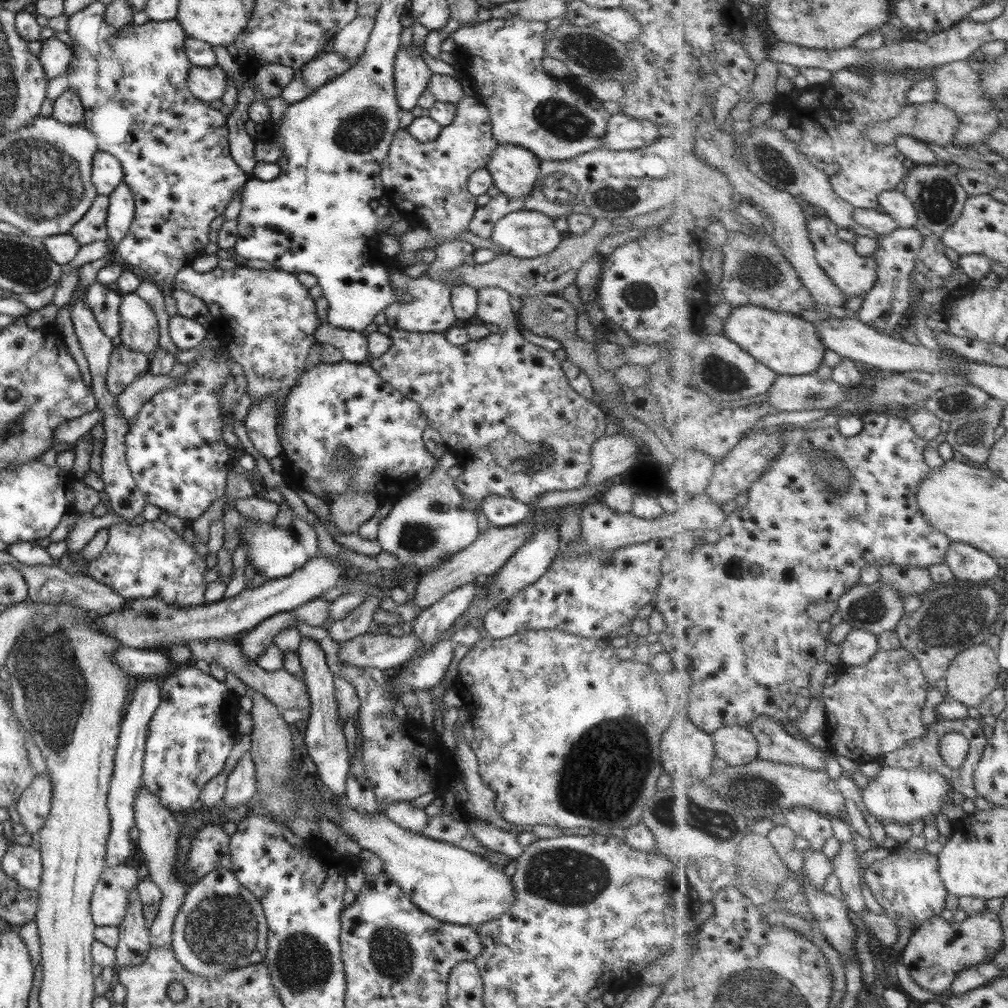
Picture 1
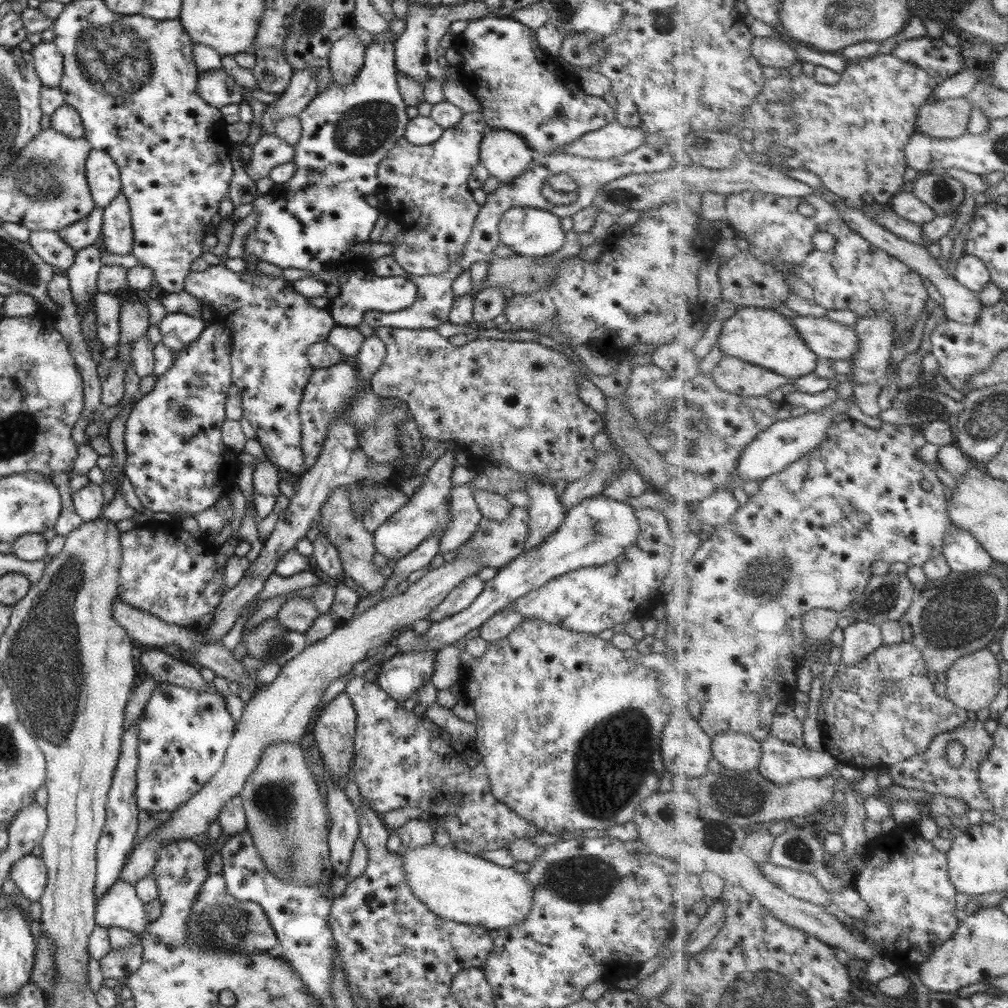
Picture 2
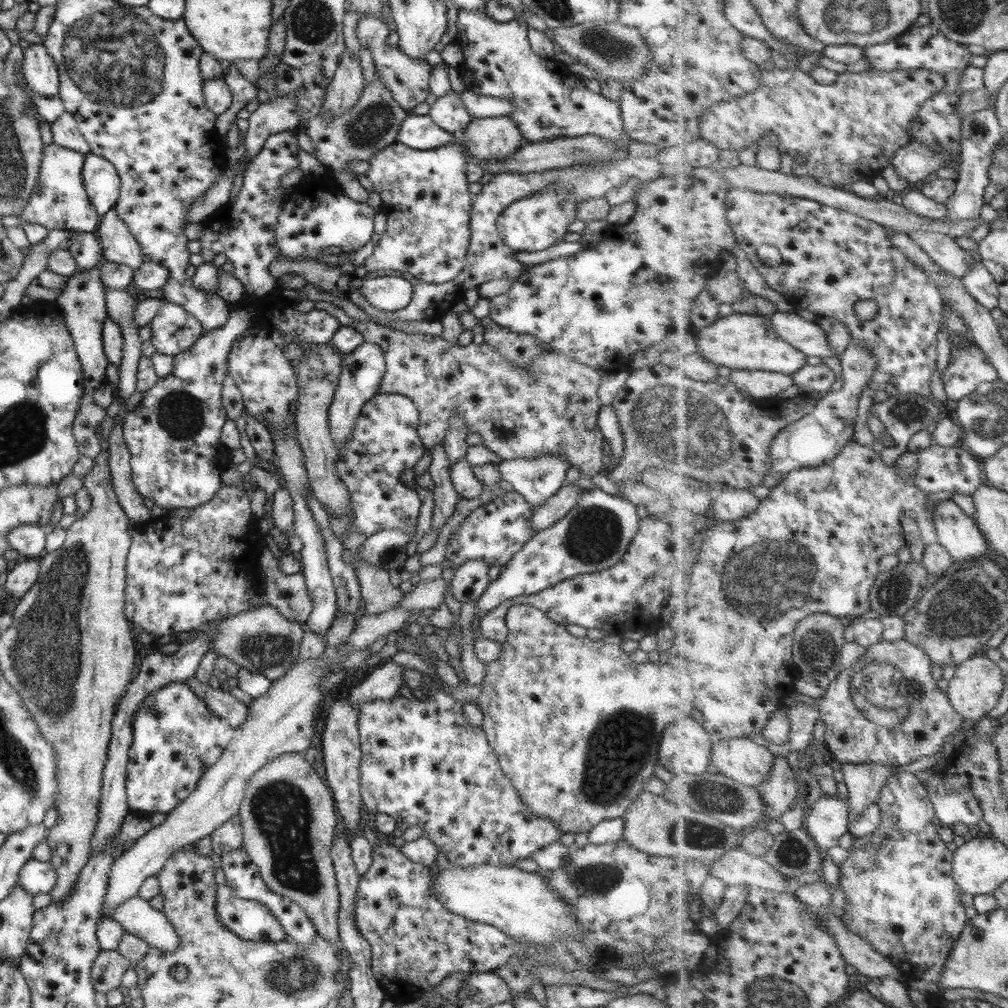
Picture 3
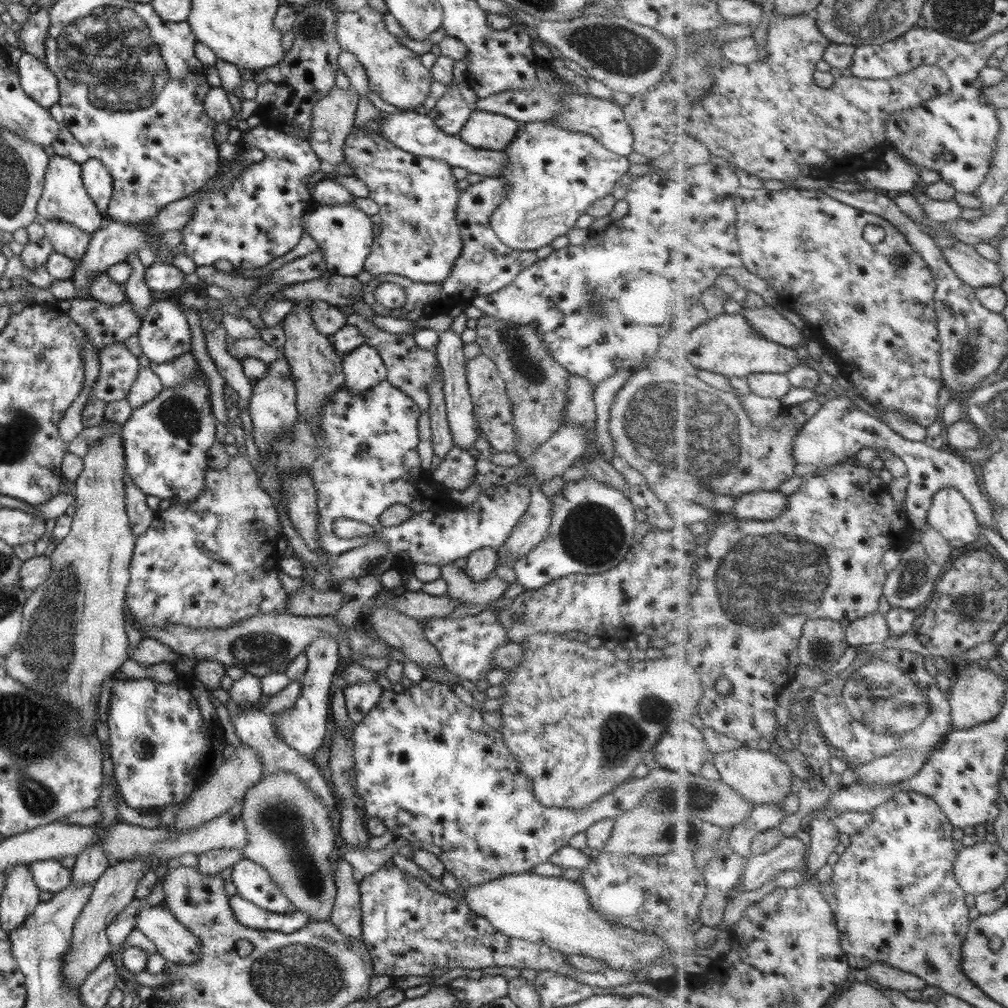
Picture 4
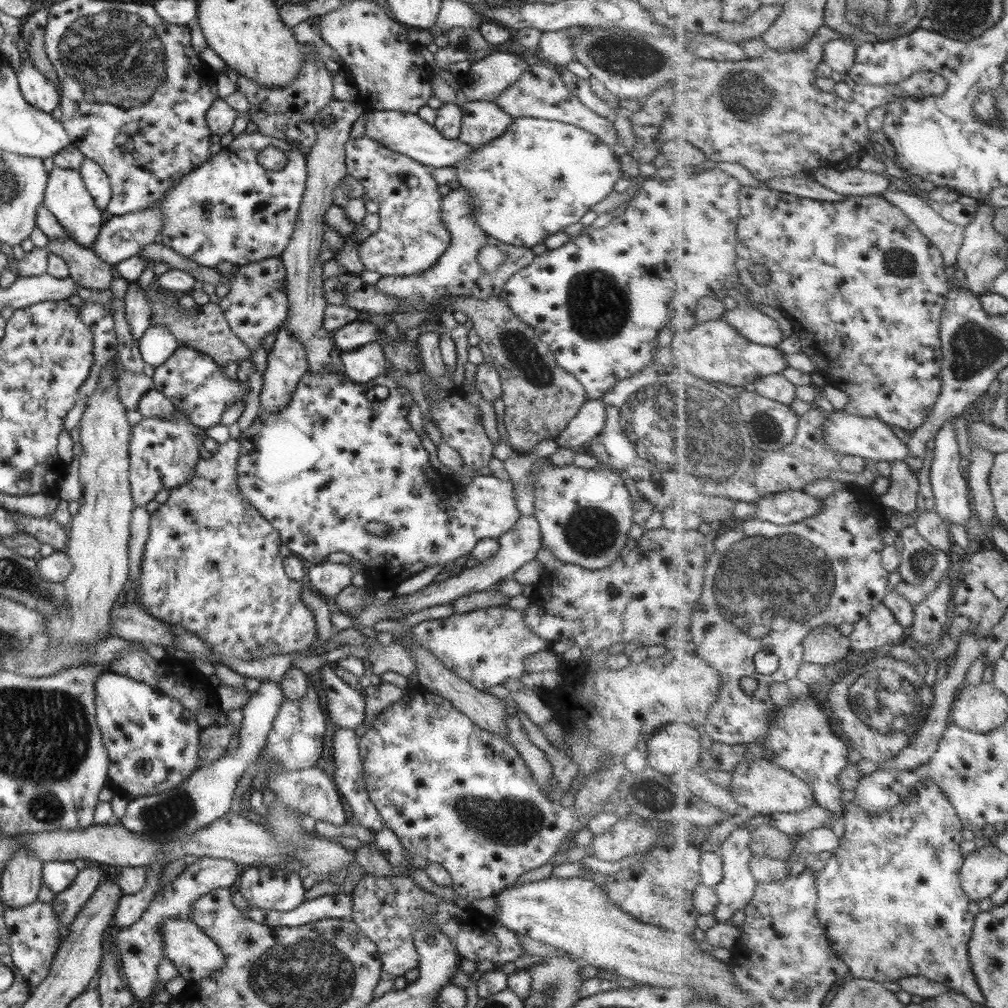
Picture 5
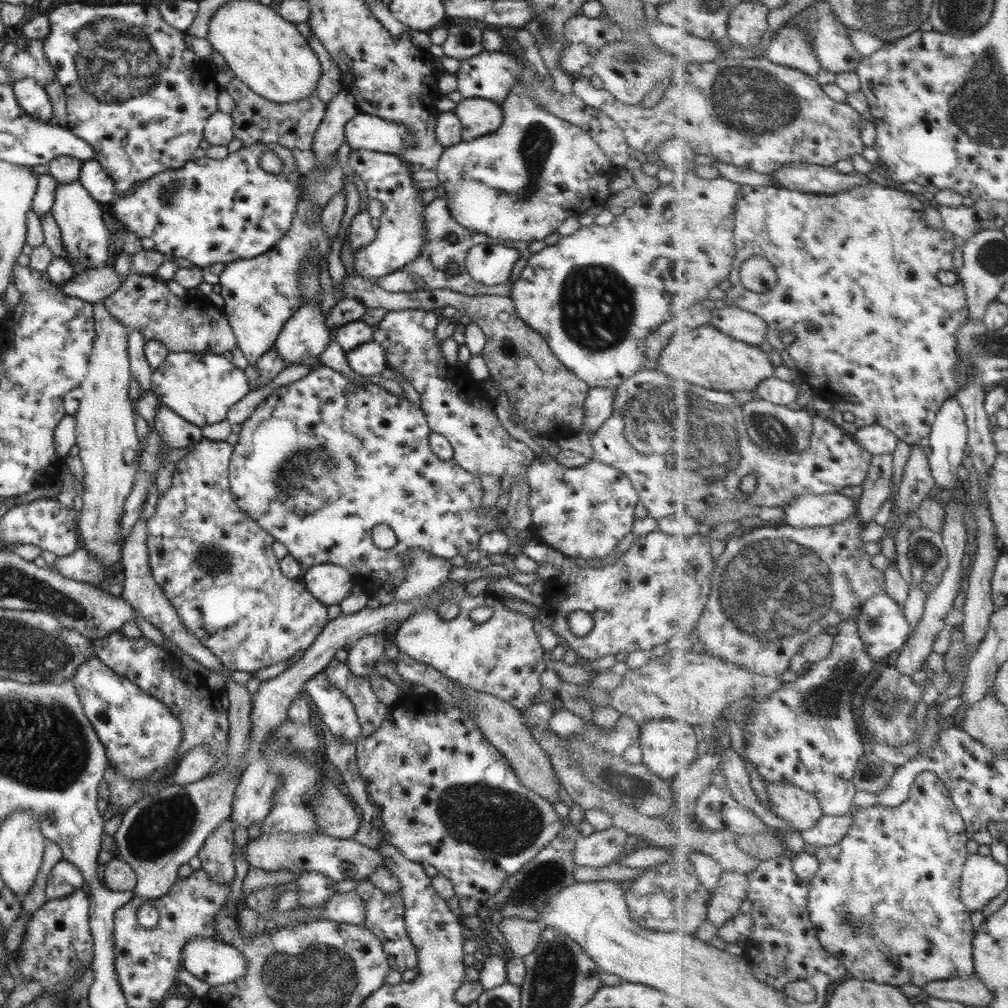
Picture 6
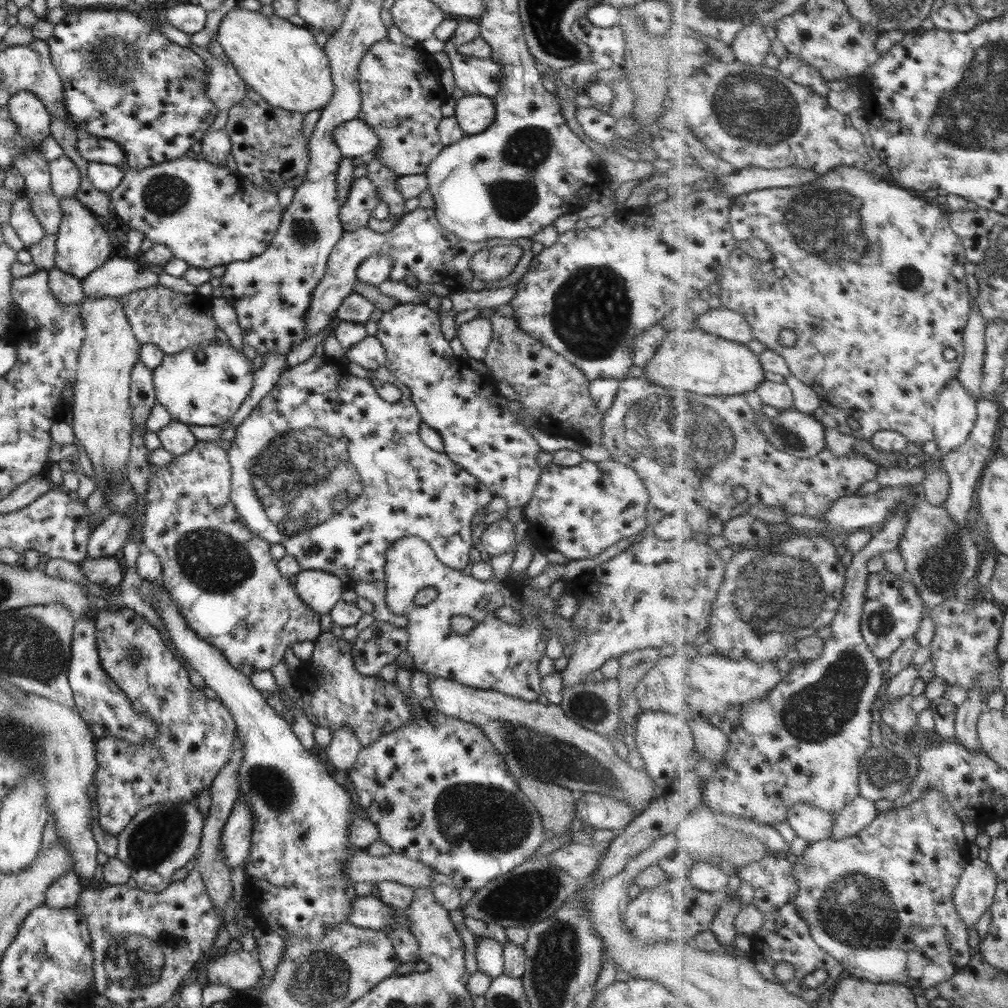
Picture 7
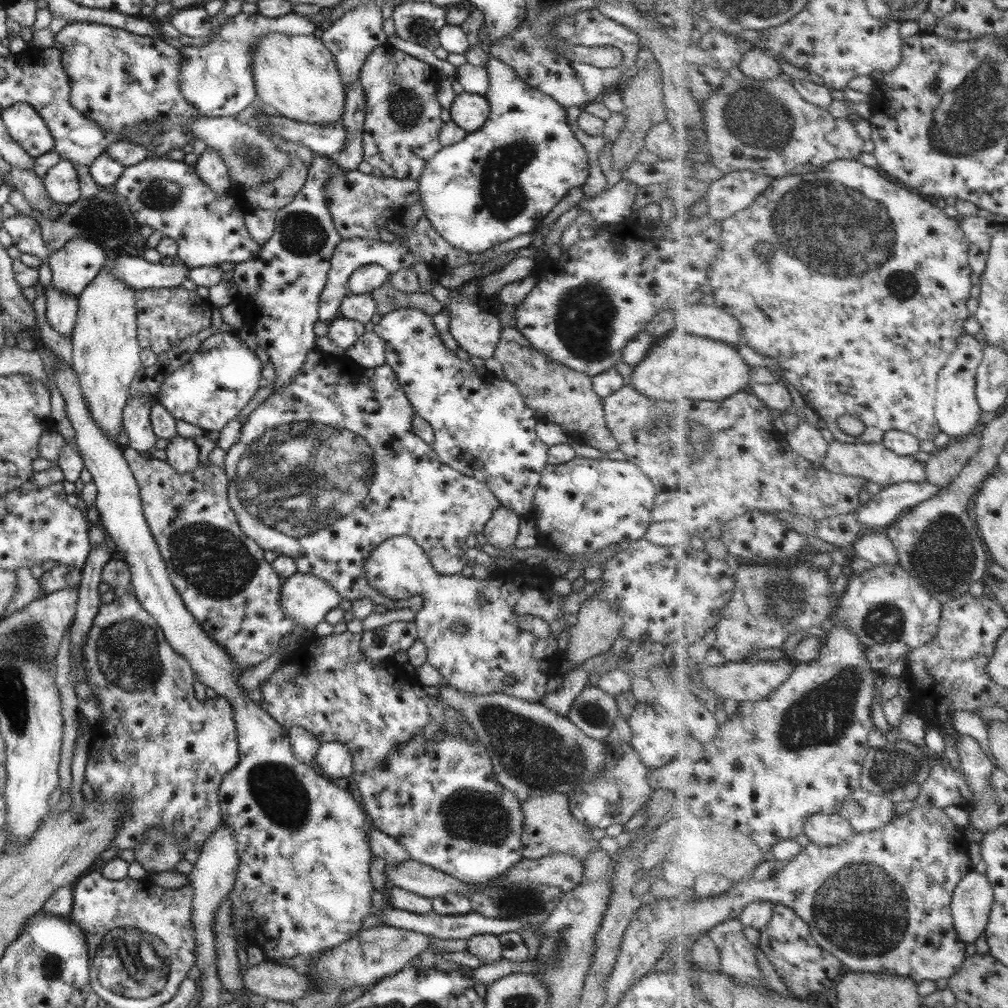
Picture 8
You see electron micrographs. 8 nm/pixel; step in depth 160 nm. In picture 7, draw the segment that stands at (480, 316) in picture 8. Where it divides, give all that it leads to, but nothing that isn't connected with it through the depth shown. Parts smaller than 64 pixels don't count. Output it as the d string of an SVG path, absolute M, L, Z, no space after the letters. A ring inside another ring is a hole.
M473 318L456 328L456 338L460 340L469 359L482 360L491 340L491 324L485 318Z

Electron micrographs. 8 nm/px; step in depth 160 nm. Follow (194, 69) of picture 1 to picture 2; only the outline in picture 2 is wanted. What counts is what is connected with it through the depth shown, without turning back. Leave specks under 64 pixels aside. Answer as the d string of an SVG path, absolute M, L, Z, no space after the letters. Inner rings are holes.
M221 69L200 73L196 93L203 102L218 109L225 104L243 102L242 87Z

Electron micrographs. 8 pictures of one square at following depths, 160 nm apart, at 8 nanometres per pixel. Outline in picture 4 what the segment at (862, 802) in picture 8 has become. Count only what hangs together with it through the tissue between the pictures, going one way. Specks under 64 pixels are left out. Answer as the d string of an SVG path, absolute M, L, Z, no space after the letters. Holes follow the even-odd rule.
M785 837L777 848L750 857L739 884L742 892L753 892L765 882L776 881L781 872L806 870L805 854L808 847L796 837Z

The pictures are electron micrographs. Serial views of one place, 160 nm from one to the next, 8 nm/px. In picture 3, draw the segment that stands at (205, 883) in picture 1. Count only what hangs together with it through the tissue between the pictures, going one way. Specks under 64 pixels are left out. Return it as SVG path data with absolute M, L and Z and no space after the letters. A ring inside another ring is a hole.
M225 884L216 885L214 909L220 925L243 940L274 943L287 938L283 927L263 905L237 898Z

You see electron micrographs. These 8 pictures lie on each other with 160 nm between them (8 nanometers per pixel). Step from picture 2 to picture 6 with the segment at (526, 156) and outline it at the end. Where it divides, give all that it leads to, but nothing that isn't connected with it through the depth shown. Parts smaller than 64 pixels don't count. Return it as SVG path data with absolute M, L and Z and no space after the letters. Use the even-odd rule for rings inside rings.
M462 98L452 111L459 119L462 141L491 134L502 121L500 105L484 98Z

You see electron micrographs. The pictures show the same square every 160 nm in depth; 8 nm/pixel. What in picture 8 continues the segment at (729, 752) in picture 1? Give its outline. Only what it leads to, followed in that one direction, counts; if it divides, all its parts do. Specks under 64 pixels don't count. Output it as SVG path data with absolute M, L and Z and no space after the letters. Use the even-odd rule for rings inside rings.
M818 813L806 819L804 834L819 846L837 846L856 835L854 826L840 814Z

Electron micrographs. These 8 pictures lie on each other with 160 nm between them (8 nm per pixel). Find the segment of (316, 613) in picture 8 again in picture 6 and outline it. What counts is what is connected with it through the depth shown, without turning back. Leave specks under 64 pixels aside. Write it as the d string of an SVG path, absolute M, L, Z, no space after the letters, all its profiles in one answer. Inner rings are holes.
M317 564L303 572L302 588L315 600L327 606L339 604L350 594L353 584L351 577L340 566Z

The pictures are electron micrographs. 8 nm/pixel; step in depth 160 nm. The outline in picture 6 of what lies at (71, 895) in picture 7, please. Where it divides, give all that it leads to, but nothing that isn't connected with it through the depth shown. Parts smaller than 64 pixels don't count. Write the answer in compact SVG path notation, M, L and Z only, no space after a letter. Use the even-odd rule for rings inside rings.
M59 860L51 868L45 886L45 900L63 898L73 890L85 888L83 876L70 862Z

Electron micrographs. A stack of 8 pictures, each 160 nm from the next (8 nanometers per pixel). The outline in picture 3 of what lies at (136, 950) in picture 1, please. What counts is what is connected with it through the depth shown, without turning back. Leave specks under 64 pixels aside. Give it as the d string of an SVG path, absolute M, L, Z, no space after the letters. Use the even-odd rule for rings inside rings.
M100 950L91 965L91 984L95 992L106 994L117 989L121 975L133 964L122 957L116 950Z

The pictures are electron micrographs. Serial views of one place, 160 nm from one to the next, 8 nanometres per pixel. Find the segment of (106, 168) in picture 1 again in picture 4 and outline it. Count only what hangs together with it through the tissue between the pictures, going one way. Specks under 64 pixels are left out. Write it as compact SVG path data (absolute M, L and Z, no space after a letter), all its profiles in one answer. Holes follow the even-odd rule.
M88 157L80 164L83 188L94 202L96 209L105 214L112 193L112 178L99 160Z

